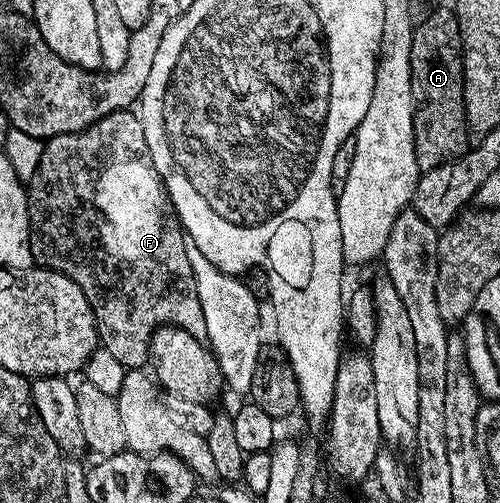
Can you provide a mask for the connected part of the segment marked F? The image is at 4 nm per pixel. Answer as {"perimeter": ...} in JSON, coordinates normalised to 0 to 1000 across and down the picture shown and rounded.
{"perimeter":[[[262,217],[220,223],[220,231],[200,235],[188,247],[180,247],[170,258],[118,266],[88,282],[84,318],[72,336],[72,348],[54,364],[56,380],[56,475],[64,487],[64,509],[70,527],[80,533],[114,537],[130,545],[140,557],[148,557],[168,577],[172,596],[192,630],[192,662],[198,686],[212,700],[220,700],[236,714],[236,724],[250,732],[280,732],[300,712],[300,690],[304,686],[304,658],[316,648],[362,648],[368,658],[378,660],[390,674],[410,678],[412,632],[404,618],[404,600],[396,592],[390,549],[380,529],[376,501],[372,501],[372,467],[368,451],[360,447],[360,429],[344,410],[344,392],[336,388],[336,376],[328,360],[320,356],[316,334],[300,310],[300,286],[292,278],[292,262],[284,254],[284,239],[278,225]]]}

